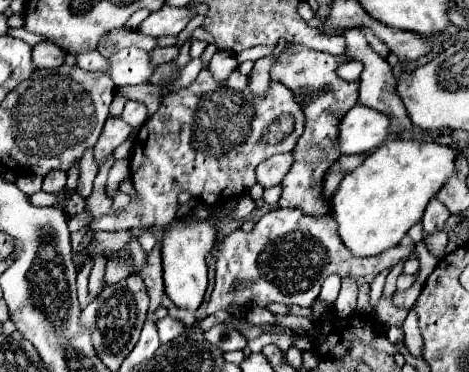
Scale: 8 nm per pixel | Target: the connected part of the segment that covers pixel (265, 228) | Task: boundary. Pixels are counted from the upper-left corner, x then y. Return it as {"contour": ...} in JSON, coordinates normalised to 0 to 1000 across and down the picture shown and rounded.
{"contour":[[[591,559],[557,581],[535,624],[510,613],[480,634],[463,667],[458,769],[439,825],[443,847],[484,831],[488,817],[565,823],[574,812],[599,812],[659,823],[680,796],[684,758],[710,731],[753,742],[761,763],[791,763],[812,726],[838,720],[855,694],[872,694],[881,651],[864,634],[855,656],[804,688],[761,694],[723,640],[710,586],[667,586],[633,559]]]}

